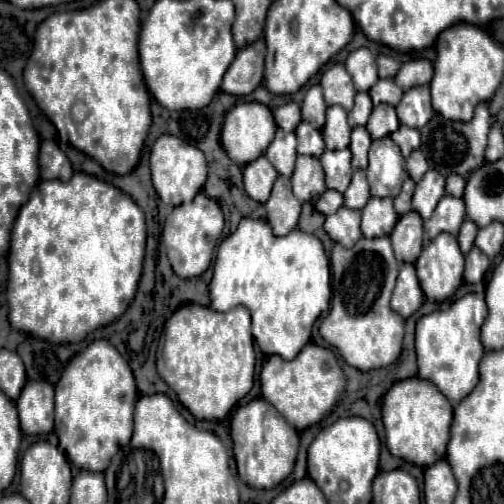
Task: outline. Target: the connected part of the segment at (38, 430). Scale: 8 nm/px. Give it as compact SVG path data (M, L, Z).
M30 380L18 402L20 428L24 434L48 434L54 428L54 386Z

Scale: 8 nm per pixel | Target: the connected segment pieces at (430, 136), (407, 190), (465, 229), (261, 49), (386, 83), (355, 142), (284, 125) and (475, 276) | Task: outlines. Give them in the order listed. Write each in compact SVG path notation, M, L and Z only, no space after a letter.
M480 104L476 108L476 114L470 122L454 122L454 120L444 120L440 114L436 114L420 132L422 132L422 146L420 150L426 154L430 168L438 170L440 174L460 174L466 176L470 170L476 166L484 164L484 150L486 150L486 140L490 132L490 110L488 104Z
M410 178L404 180L404 186L402 186L402 192L394 198L394 208L396 212L402 216L402 214L408 214L412 210L410 206L410 200L412 200L412 194L414 194L414 182Z
M464 220L460 234L458 234L458 244L460 244L462 254L468 254L468 250L474 246L476 234L478 234L478 226L472 220Z
M256 40L254 44L240 48L234 62L224 74L222 90L234 96L246 96L254 88L258 88L264 76L264 56L266 56L264 40Z
M382 78L378 80L372 90L370 90L370 96L372 96L372 102L378 106L378 104L390 104L390 106L396 106L402 98L404 90L400 90L400 86L396 86L396 82L392 78Z
M358 126L352 130L352 142L350 142L350 150L352 150L352 166L354 170L366 170L368 168L368 148L370 148L370 134L366 132L364 126Z
M286 102L282 106L278 106L274 110L274 118L276 118L276 124L284 130L284 132L294 132L296 126L300 124L300 104L296 102Z
M476 246L470 250L466 256L466 270L464 270L464 280L466 282L482 282L486 270L490 266L488 256L482 250L476 250Z

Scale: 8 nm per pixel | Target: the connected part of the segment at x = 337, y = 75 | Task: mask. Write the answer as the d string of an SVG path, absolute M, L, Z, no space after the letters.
M344 64L330 66L320 80L320 86L324 90L324 100L328 106L342 106L346 112L354 106L356 88L352 86L352 78L348 78L348 72L344 70Z

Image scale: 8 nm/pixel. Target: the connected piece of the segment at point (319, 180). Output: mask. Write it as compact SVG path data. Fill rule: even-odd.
M298 156L296 168L292 174L292 190L300 202L316 202L320 194L324 194L324 170L320 160L314 156Z

